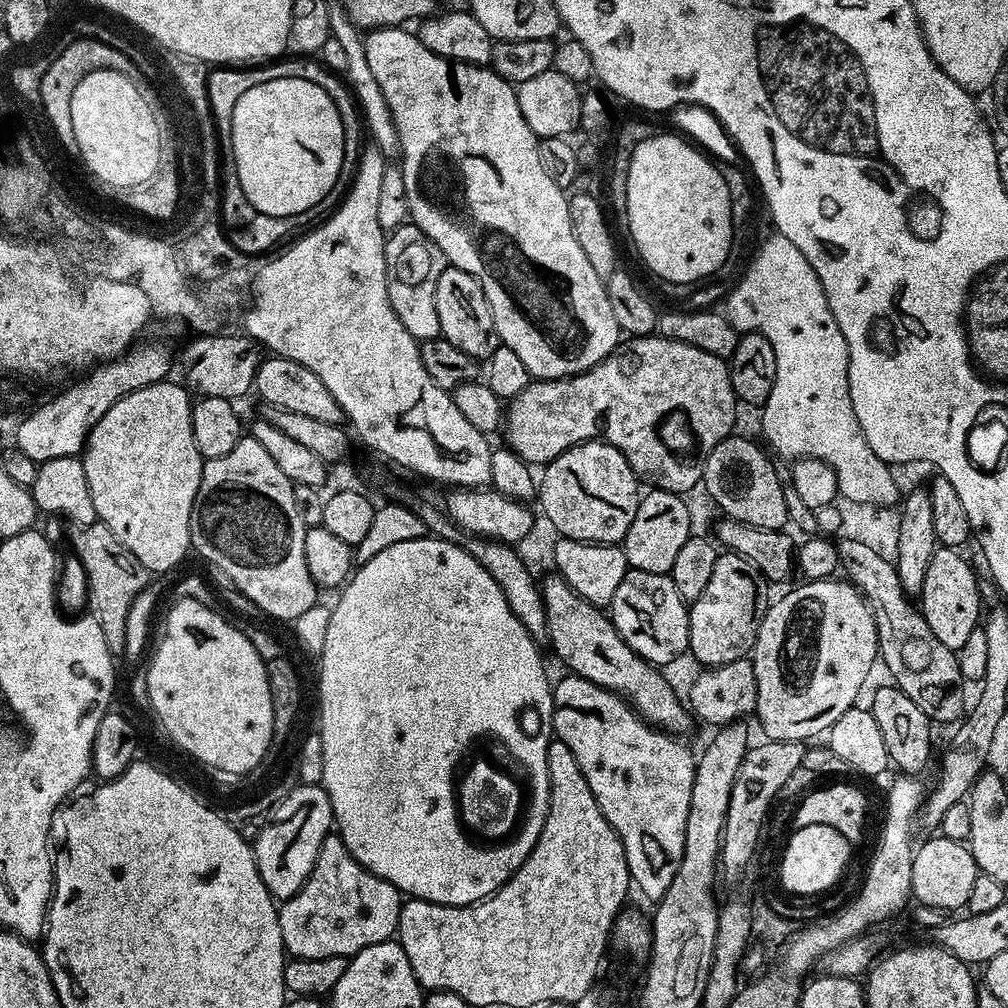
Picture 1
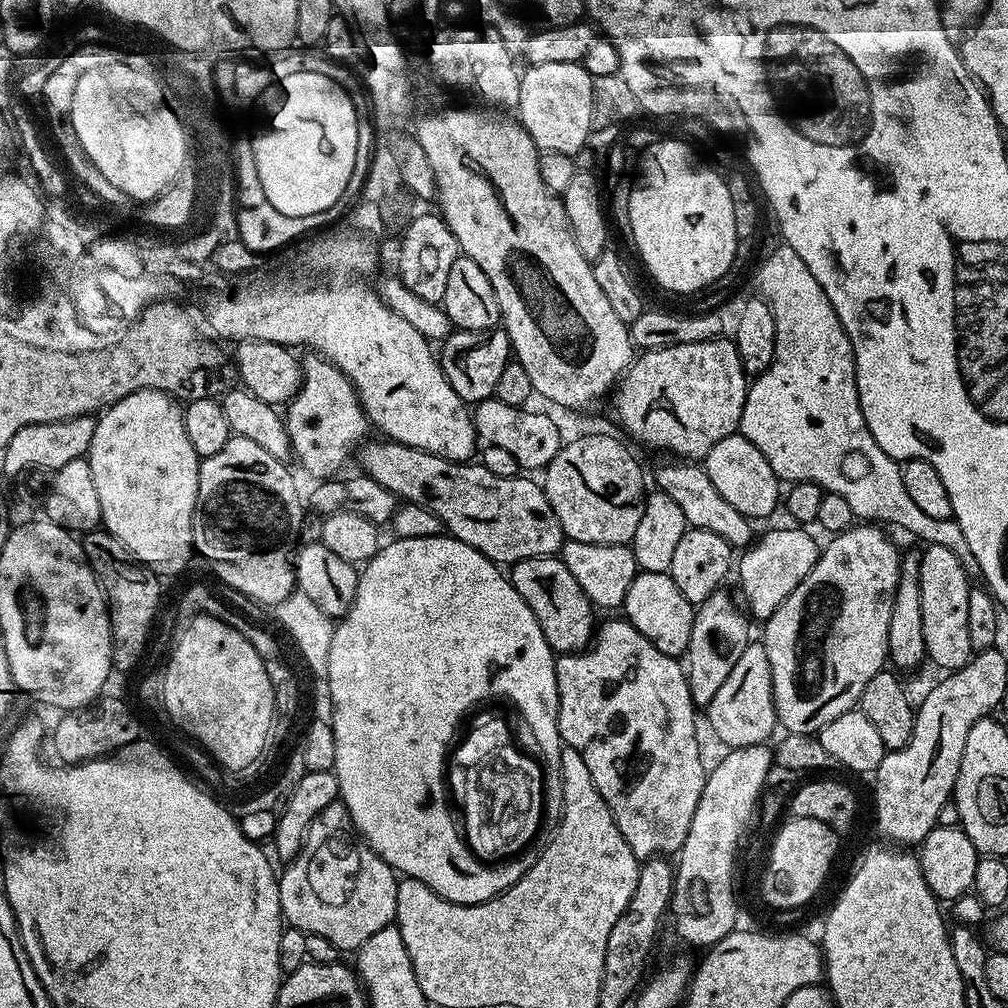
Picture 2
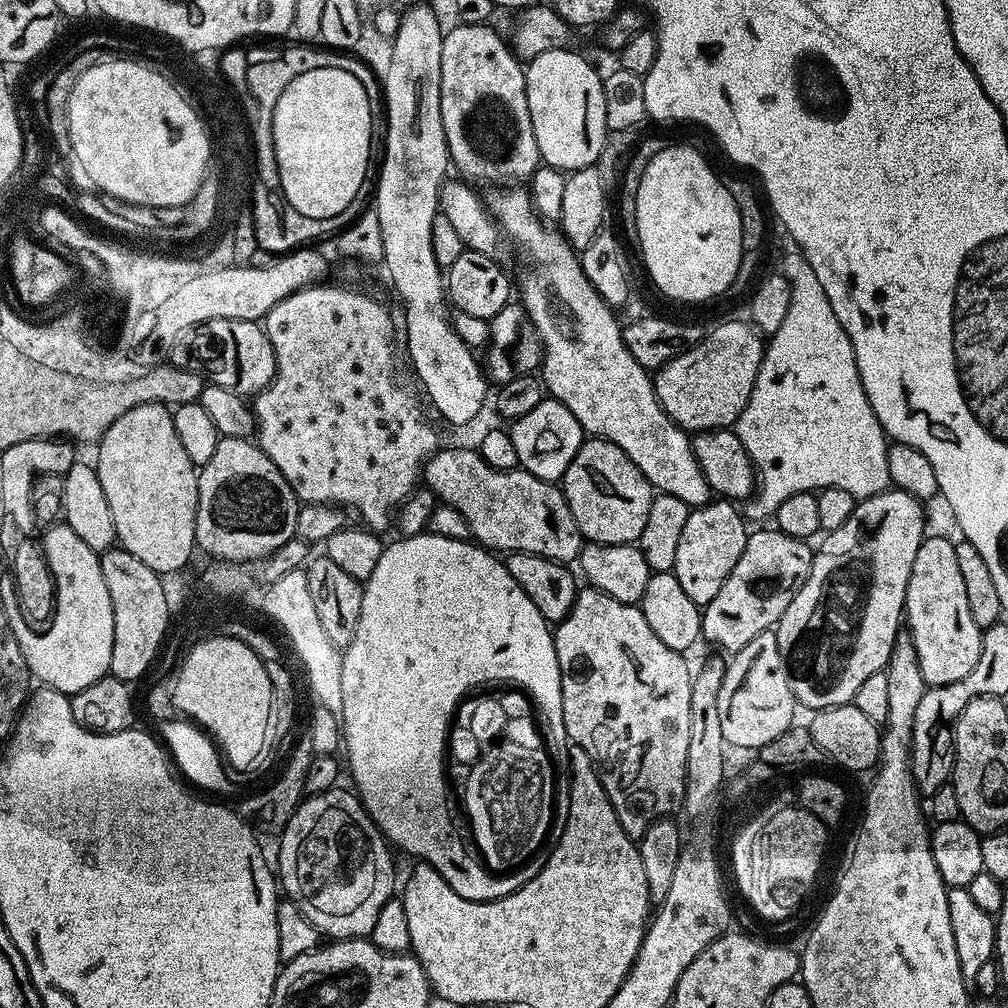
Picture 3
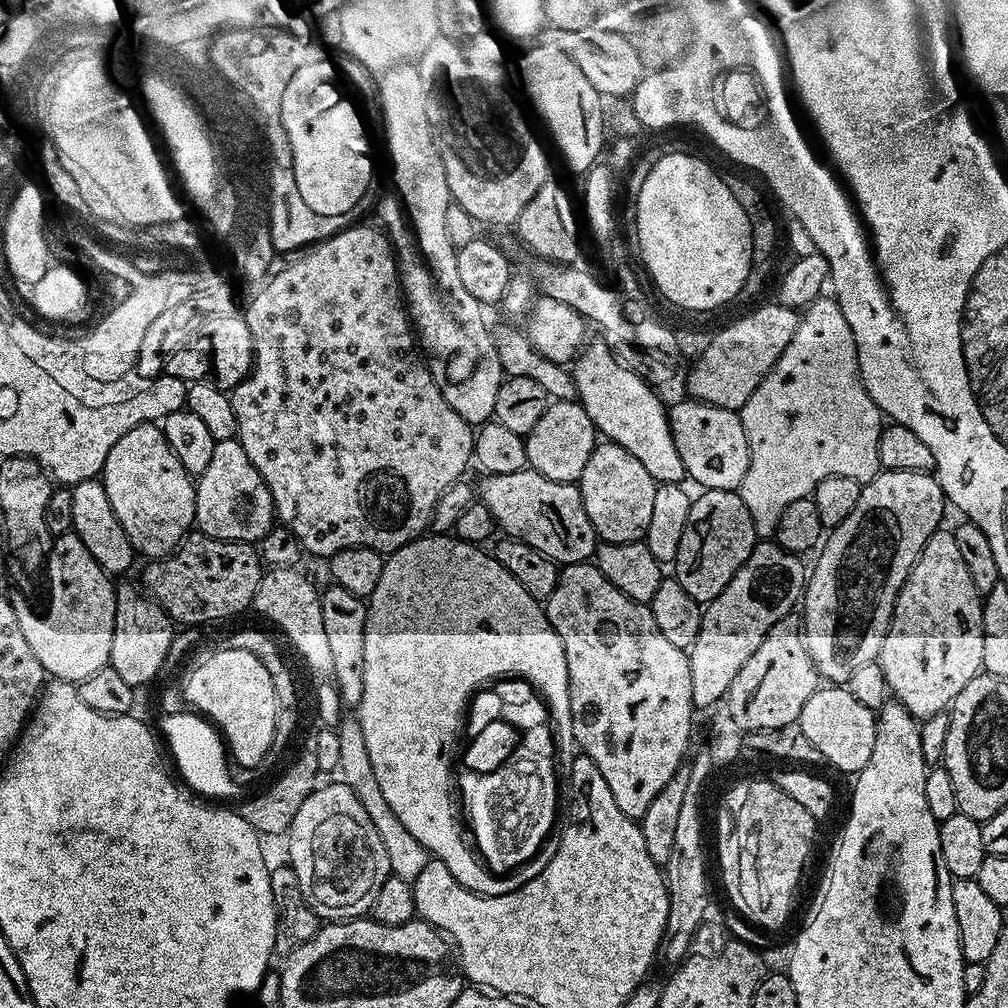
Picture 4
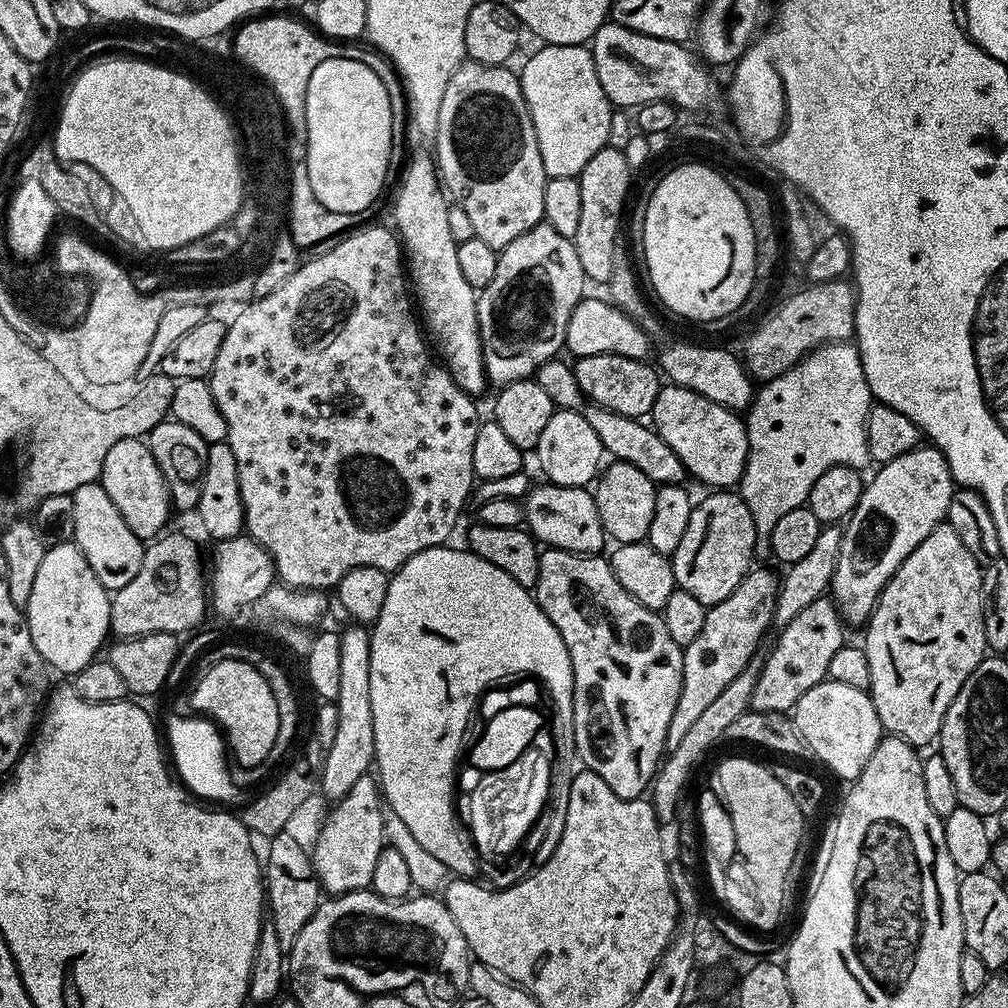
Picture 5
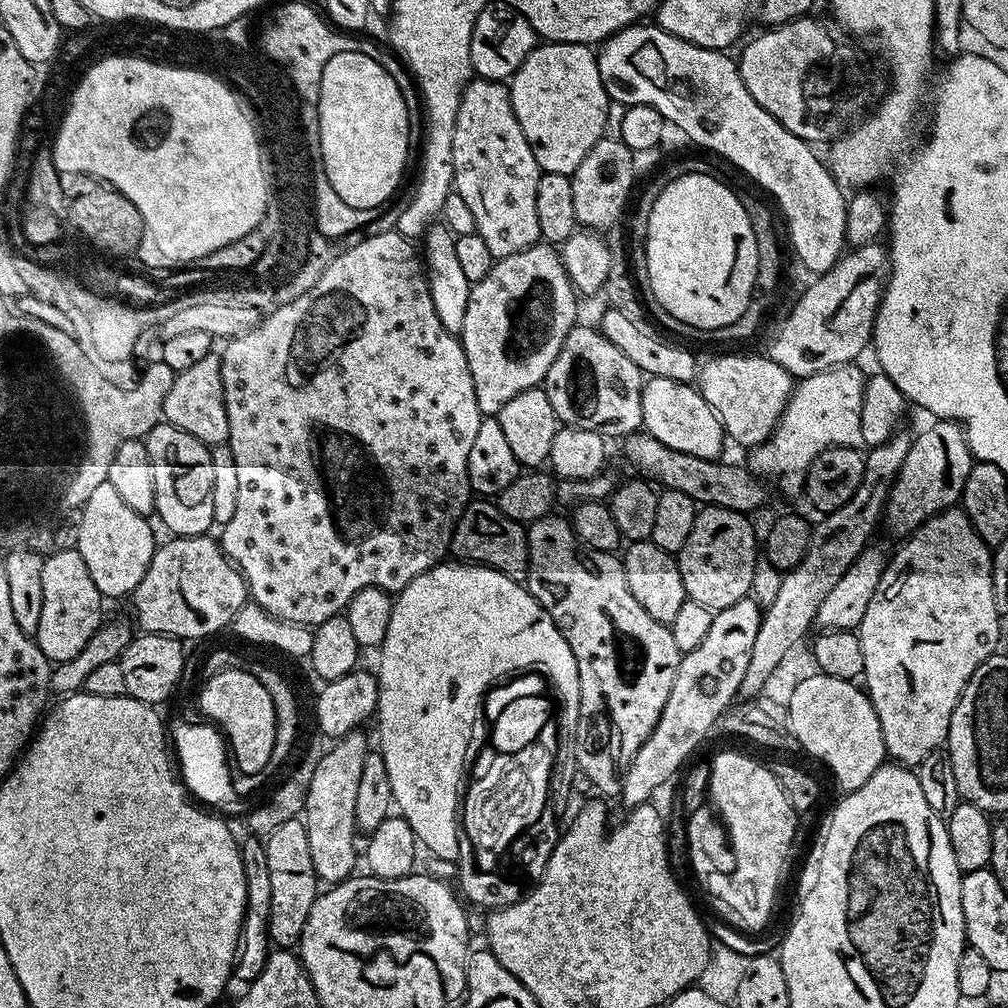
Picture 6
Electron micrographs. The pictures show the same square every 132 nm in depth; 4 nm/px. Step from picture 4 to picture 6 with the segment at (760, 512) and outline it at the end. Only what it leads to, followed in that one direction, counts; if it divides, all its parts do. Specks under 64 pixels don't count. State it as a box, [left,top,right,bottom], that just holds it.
[747,363,866,496]

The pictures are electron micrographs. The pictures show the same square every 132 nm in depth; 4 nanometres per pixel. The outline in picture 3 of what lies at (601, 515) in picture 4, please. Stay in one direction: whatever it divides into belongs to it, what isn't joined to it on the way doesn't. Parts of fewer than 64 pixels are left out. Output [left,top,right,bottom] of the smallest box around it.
[562,439,654,544]

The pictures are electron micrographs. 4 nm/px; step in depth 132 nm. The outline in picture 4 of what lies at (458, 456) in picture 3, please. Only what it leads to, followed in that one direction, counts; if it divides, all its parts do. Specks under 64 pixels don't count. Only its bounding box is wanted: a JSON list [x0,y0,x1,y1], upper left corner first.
[478,467,598,566]

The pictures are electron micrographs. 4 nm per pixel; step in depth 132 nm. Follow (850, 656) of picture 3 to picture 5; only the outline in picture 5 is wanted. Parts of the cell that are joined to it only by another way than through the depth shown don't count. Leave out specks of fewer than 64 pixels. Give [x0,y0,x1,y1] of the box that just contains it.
[830,446,954,625]

